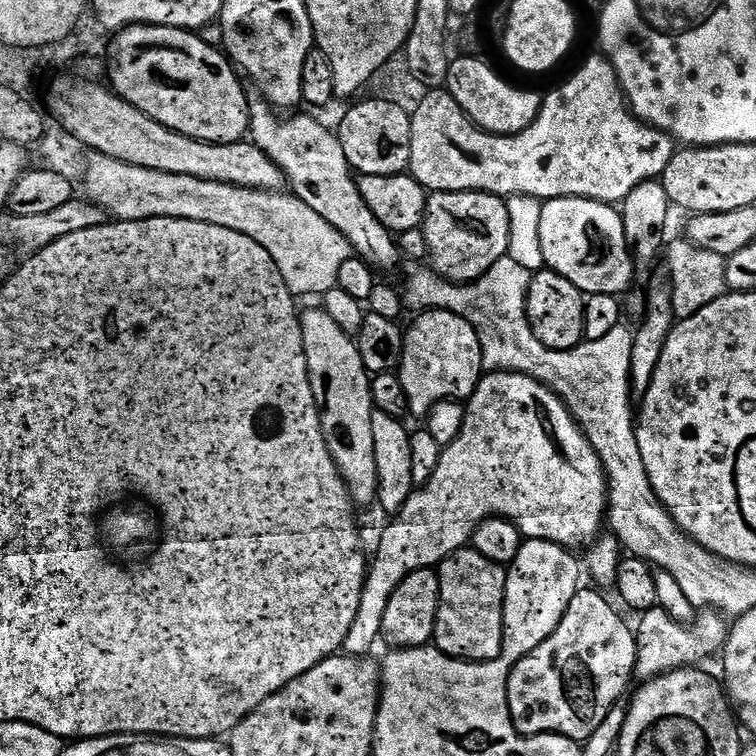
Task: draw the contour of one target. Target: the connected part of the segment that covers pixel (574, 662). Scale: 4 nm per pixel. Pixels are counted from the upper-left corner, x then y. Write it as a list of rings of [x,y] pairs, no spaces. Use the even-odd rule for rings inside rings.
[[[581,587],[574,595],[560,625],[533,652],[526,653],[511,667],[508,680],[509,708],[513,724],[521,736],[565,736],[587,742],[606,722],[624,696],[636,672],[638,636],[619,611],[595,587]]]

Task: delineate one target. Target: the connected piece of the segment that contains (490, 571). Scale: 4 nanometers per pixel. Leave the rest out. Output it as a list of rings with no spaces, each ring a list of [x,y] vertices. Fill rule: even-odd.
[[[471,546],[451,552],[438,566],[440,602],[437,606],[435,647],[454,659],[466,661],[494,660],[502,654],[504,634],[504,595],[508,573],[505,565],[495,564]]]

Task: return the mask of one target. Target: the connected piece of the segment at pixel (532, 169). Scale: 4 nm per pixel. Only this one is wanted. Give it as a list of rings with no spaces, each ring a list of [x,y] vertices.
[[[603,55],[592,56],[561,88],[553,90],[549,96],[543,97],[540,105],[540,113],[536,116],[536,121],[526,130],[522,130],[515,136],[498,136],[491,132],[485,132],[479,128],[469,116],[464,113],[462,106],[447,90],[430,90],[423,99],[418,110],[411,115],[412,137],[410,138],[410,162],[408,167],[410,175],[420,183],[429,193],[437,192],[489,192],[492,196],[502,196],[513,198],[512,196],[533,196],[539,202],[557,200],[563,196],[580,196],[583,200],[601,200],[604,204],[613,206],[623,202],[639,184],[645,184],[647,180],[654,180],[663,177],[666,166],[670,166],[673,156],[678,148],[673,137],[667,132],[661,132],[659,128],[651,127],[639,120],[630,111],[630,105],[625,97],[624,90],[620,86],[620,79],[616,76],[615,69]]]

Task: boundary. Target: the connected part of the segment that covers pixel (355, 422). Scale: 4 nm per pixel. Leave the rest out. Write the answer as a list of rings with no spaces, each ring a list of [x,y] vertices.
[[[323,307],[303,309],[300,312],[300,325],[310,382],[314,398],[320,405],[320,426],[324,430],[324,440],[336,465],[340,467],[340,475],[348,483],[353,501],[357,505],[375,505],[380,483],[374,452],[372,376],[363,364],[357,341],[347,336],[342,326],[338,326],[338,322],[334,322]]]

